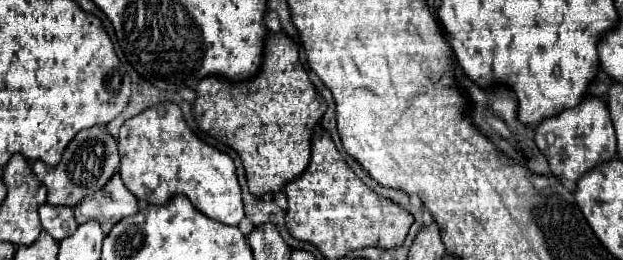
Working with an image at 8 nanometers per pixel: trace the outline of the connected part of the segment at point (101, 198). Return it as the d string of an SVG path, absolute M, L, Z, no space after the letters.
M118 173L96 195L88 195L84 203L74 207L78 223L94 219L100 223L104 233L108 233L122 217L134 213L138 213L138 199L124 187Z

